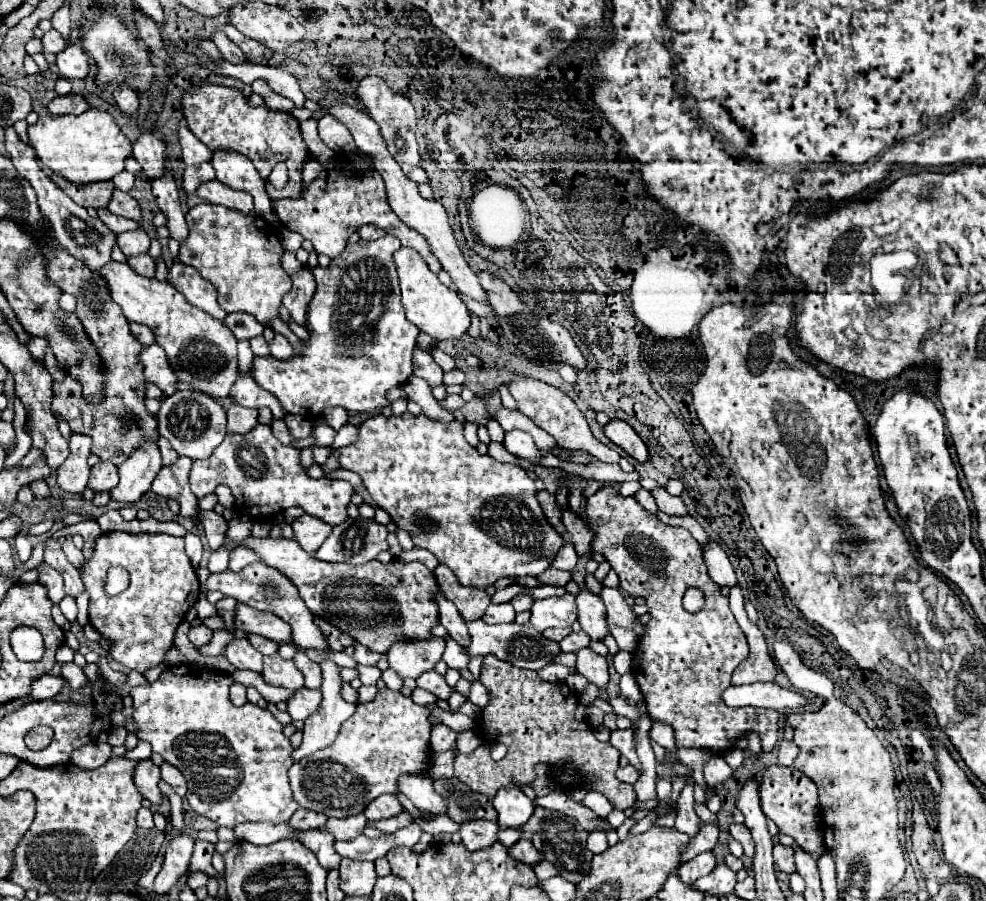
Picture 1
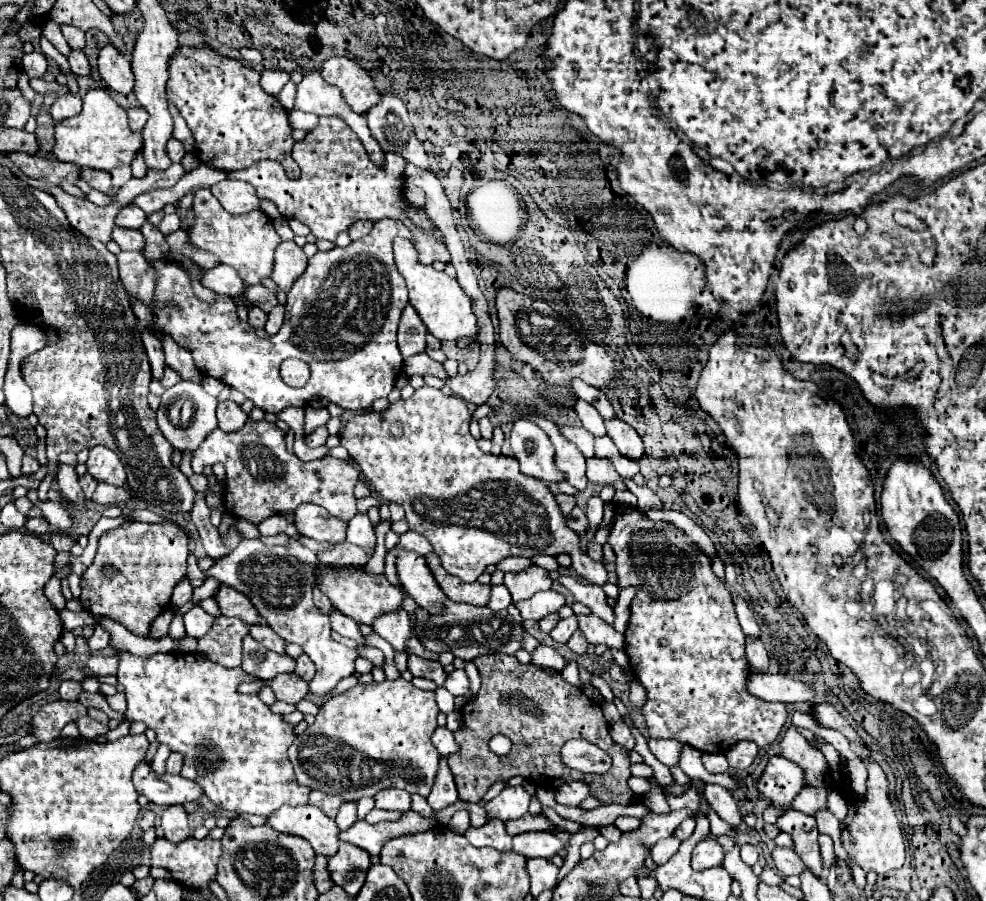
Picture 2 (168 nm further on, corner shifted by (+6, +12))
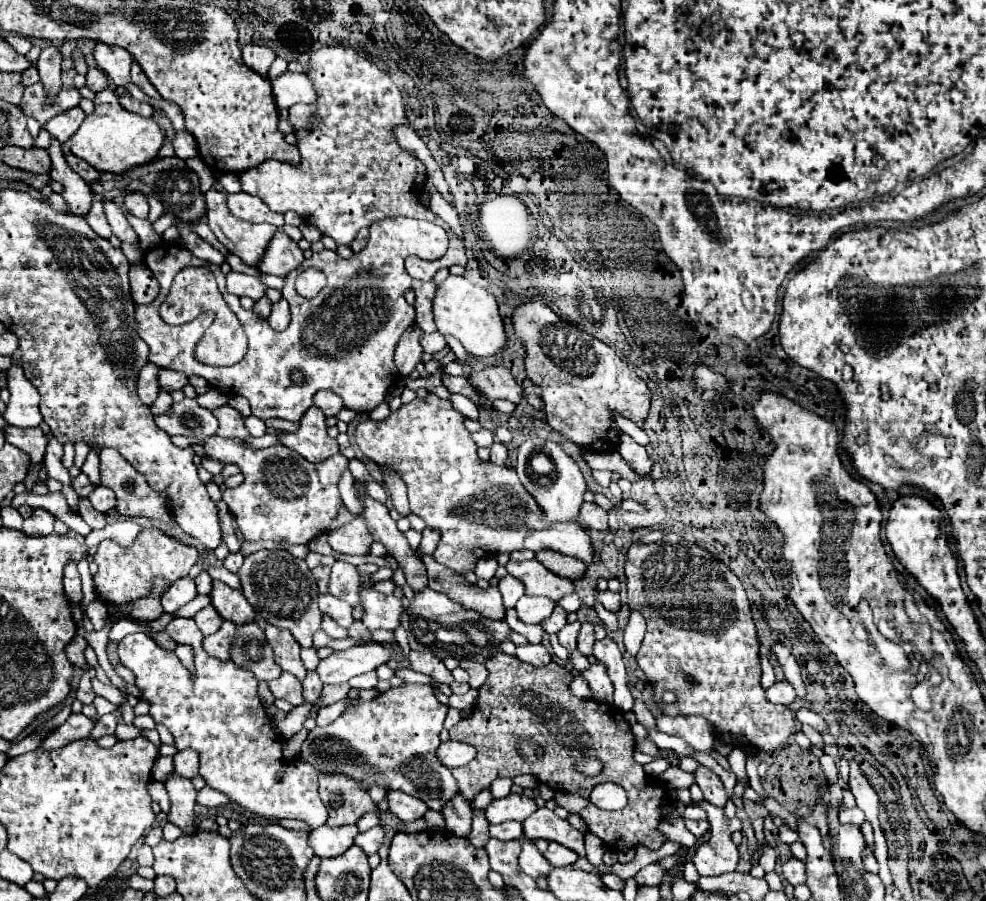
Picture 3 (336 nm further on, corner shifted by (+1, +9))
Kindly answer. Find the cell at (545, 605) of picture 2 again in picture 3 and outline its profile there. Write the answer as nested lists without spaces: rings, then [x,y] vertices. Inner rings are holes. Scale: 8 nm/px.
[[[521,597],[515,605],[519,619],[523,619],[523,623],[541,623],[543,619],[547,619],[553,609],[555,609],[555,601],[545,599],[545,597]]]

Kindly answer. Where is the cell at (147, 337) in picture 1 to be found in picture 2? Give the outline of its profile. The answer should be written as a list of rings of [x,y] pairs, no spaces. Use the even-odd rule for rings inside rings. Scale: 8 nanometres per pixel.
[[[148,330],[142,332],[142,342],[144,342],[146,354],[148,354],[150,366],[152,366],[152,380],[160,380],[164,376],[164,368],[166,368],[162,342],[156,340],[156,336],[152,336],[152,332],[148,332]]]

